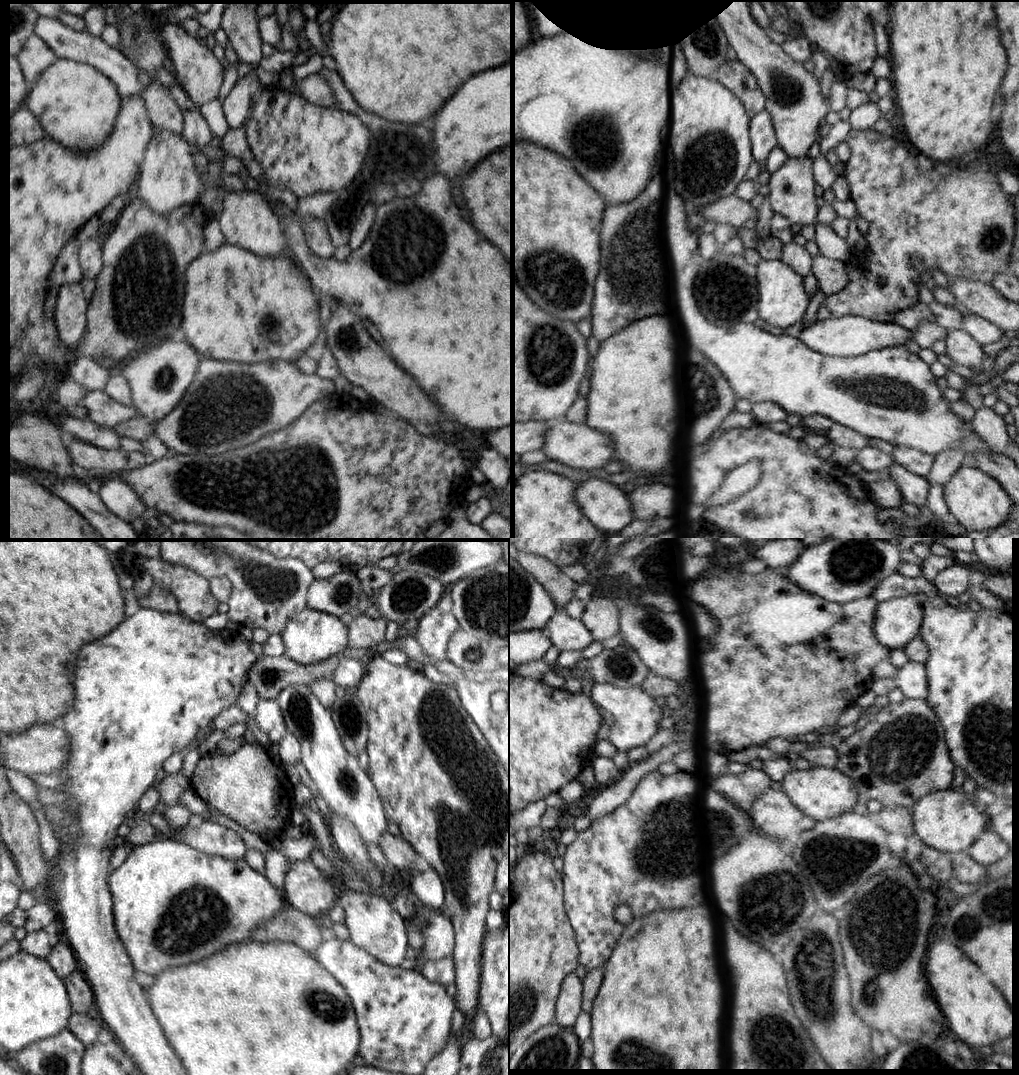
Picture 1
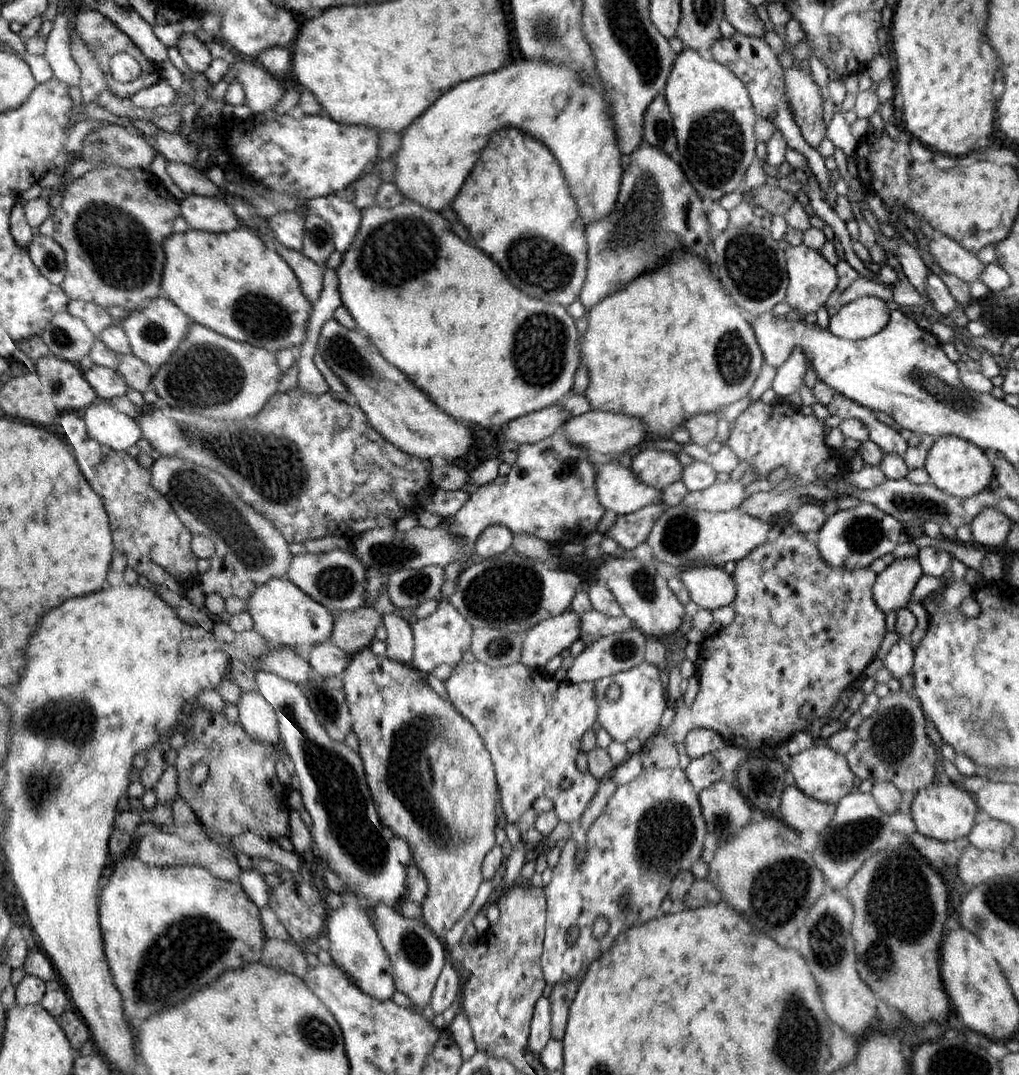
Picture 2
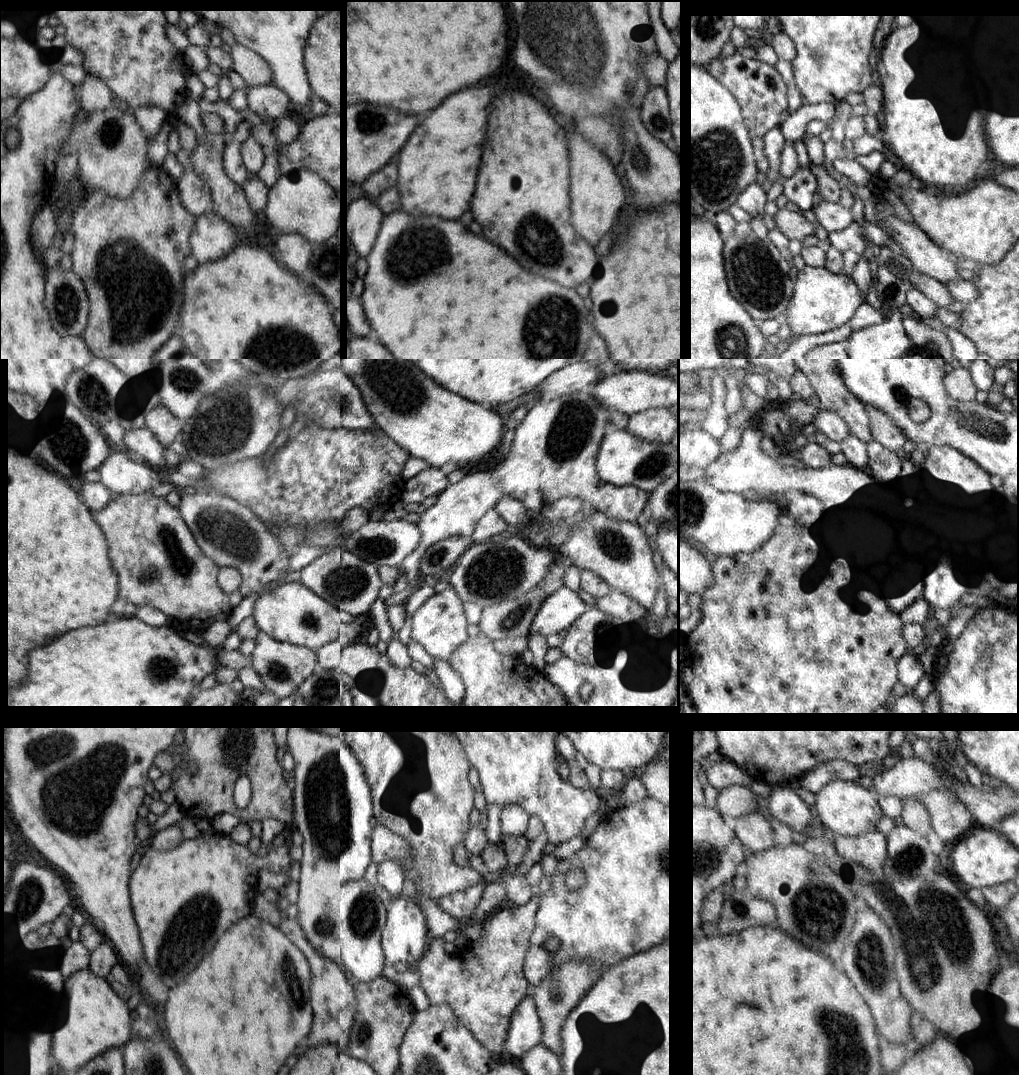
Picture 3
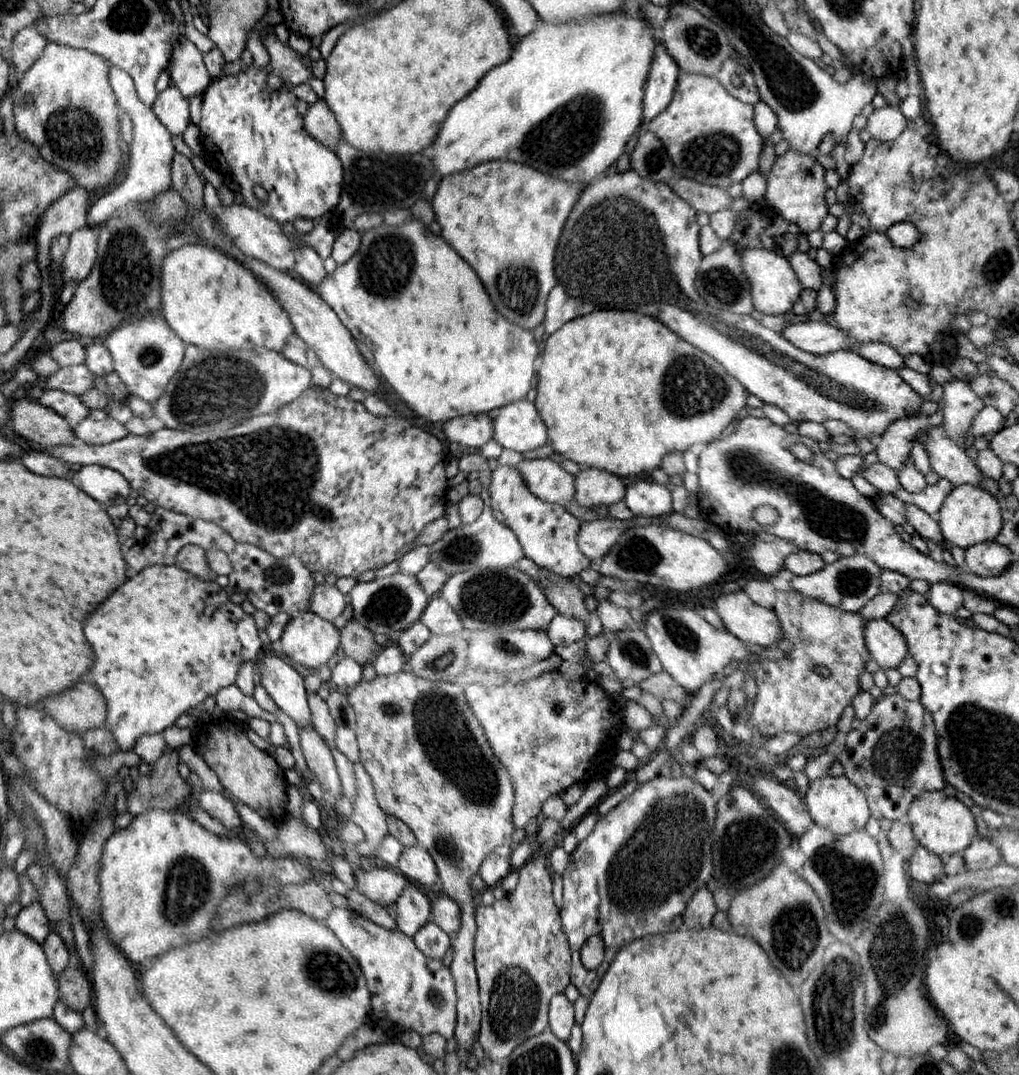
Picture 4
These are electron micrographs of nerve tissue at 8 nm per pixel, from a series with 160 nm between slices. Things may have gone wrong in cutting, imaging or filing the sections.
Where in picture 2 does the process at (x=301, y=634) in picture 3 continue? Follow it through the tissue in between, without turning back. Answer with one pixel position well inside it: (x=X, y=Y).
(x=284, y=614)

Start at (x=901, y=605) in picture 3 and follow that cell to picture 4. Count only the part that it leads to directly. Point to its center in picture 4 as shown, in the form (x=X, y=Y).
(x=889, y=647)

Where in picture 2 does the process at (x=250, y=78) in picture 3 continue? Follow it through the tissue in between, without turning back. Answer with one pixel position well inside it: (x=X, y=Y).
(x=264, y=92)

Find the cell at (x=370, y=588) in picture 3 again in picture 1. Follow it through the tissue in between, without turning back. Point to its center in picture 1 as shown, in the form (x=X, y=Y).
(x=340, y=595)

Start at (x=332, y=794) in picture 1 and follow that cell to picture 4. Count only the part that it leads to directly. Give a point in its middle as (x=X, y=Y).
(x=286, y=687)

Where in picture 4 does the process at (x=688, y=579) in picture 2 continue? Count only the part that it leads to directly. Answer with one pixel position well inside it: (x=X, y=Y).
(x=753, y=624)

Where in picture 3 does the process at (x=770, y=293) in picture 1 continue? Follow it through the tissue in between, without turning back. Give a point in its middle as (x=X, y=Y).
(x=823, y=300)

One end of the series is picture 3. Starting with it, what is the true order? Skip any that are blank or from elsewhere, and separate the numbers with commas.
3, 2, 1, 4

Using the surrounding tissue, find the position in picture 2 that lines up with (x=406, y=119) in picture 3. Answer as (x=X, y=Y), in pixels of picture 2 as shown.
(x=387, y=122)

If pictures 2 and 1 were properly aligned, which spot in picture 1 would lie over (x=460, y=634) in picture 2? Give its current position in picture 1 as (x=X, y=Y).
(x=456, y=636)

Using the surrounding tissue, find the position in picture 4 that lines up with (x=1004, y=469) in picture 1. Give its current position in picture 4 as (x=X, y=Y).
(x=997, y=487)

